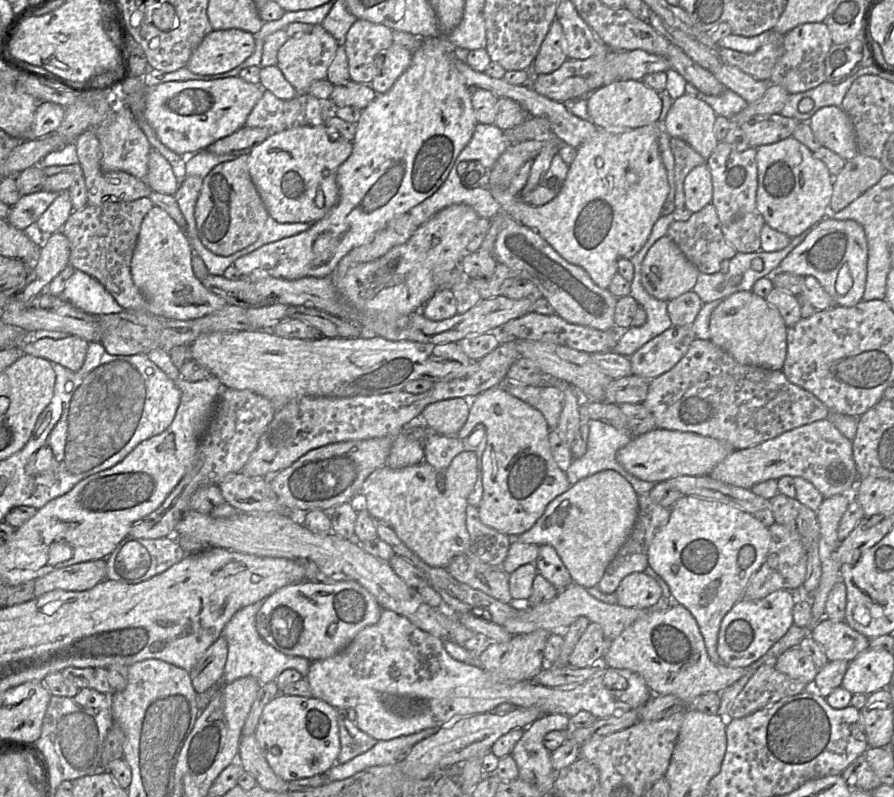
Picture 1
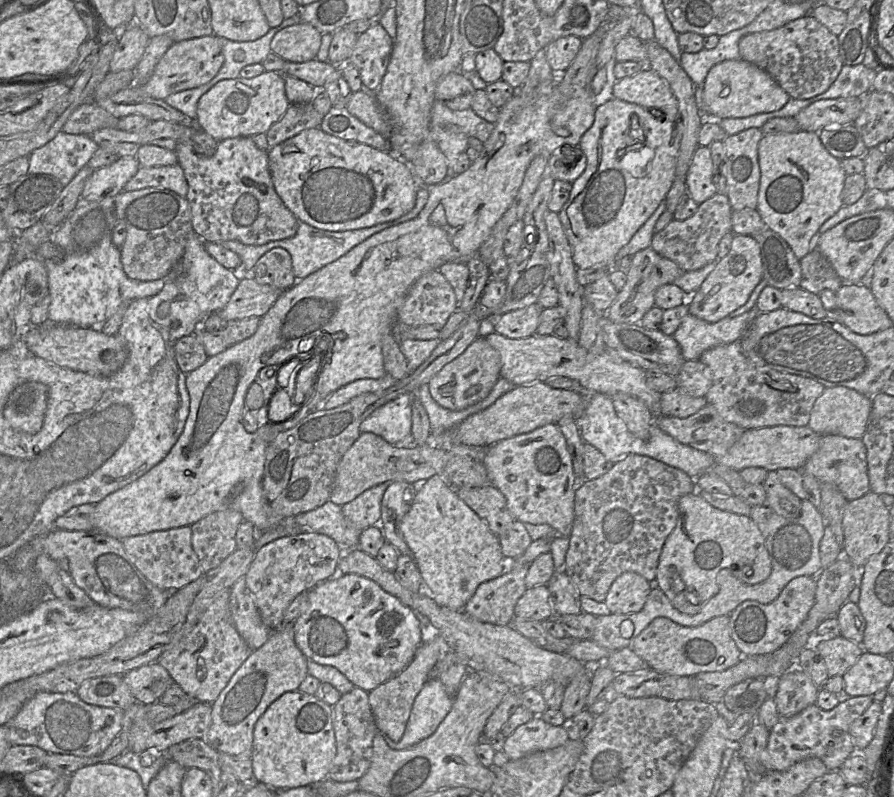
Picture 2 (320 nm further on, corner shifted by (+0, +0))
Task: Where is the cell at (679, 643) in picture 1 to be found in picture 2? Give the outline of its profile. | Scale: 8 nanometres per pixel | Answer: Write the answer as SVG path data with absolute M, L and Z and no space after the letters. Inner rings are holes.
M718 616L694 627L679 625L666 617L657 617L636 637L630 648L650 669L686 677L724 671L743 656L731 635L729 616Z

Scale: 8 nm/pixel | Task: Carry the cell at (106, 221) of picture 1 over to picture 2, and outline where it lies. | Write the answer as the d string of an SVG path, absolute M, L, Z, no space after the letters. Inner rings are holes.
M154 187L122 191L114 196L116 215L126 227L126 239L120 247L125 274L133 280L151 281L165 278L181 260L187 236L194 231L186 197Z

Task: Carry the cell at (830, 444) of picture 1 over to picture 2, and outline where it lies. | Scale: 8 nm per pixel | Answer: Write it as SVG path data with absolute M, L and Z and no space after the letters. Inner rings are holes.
M821 435L817 450L804 463L801 470L820 482L834 485L848 501L858 499L870 492L867 452L861 438Z

